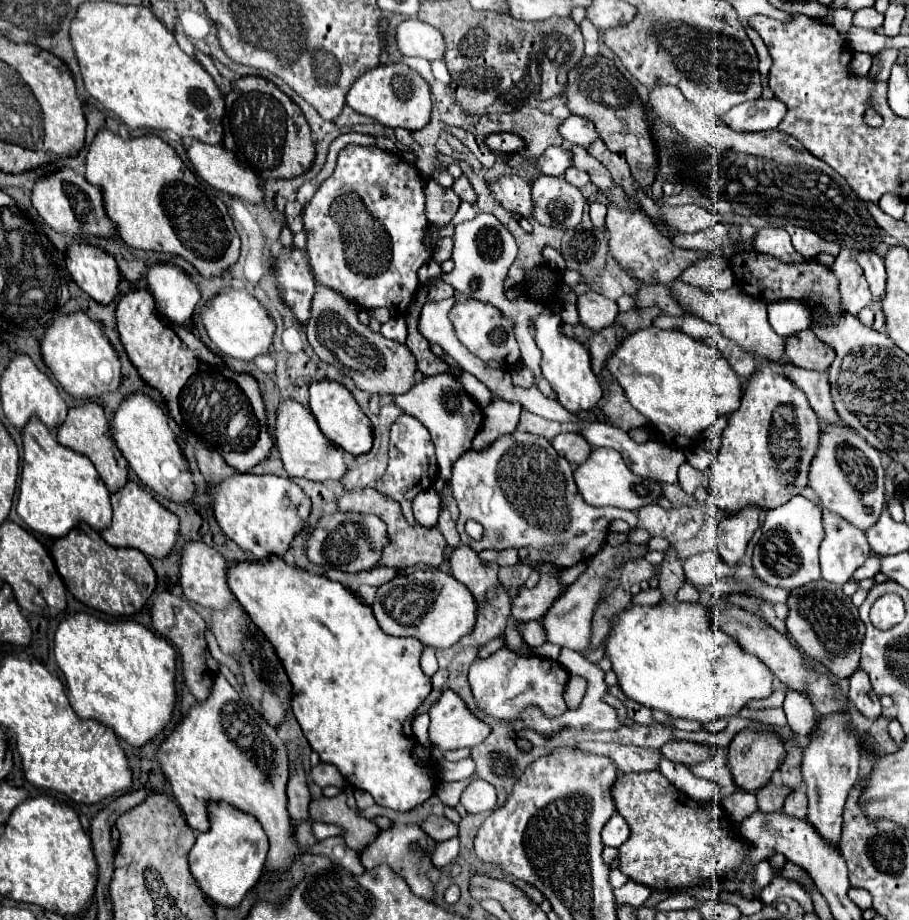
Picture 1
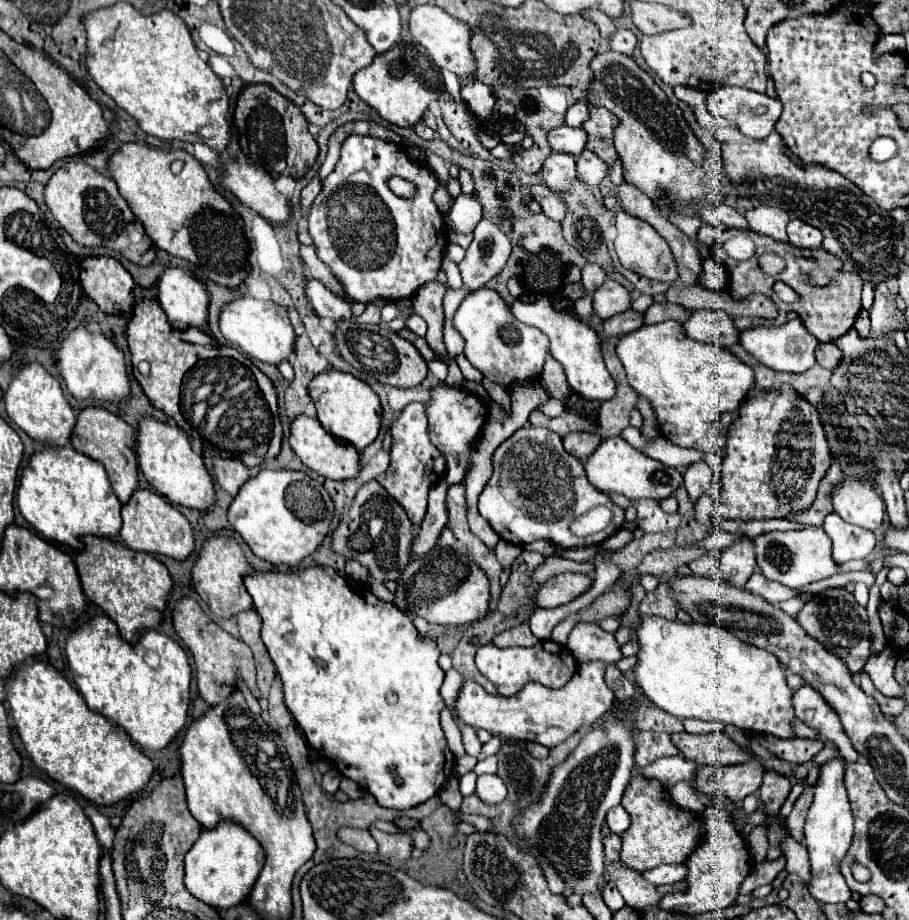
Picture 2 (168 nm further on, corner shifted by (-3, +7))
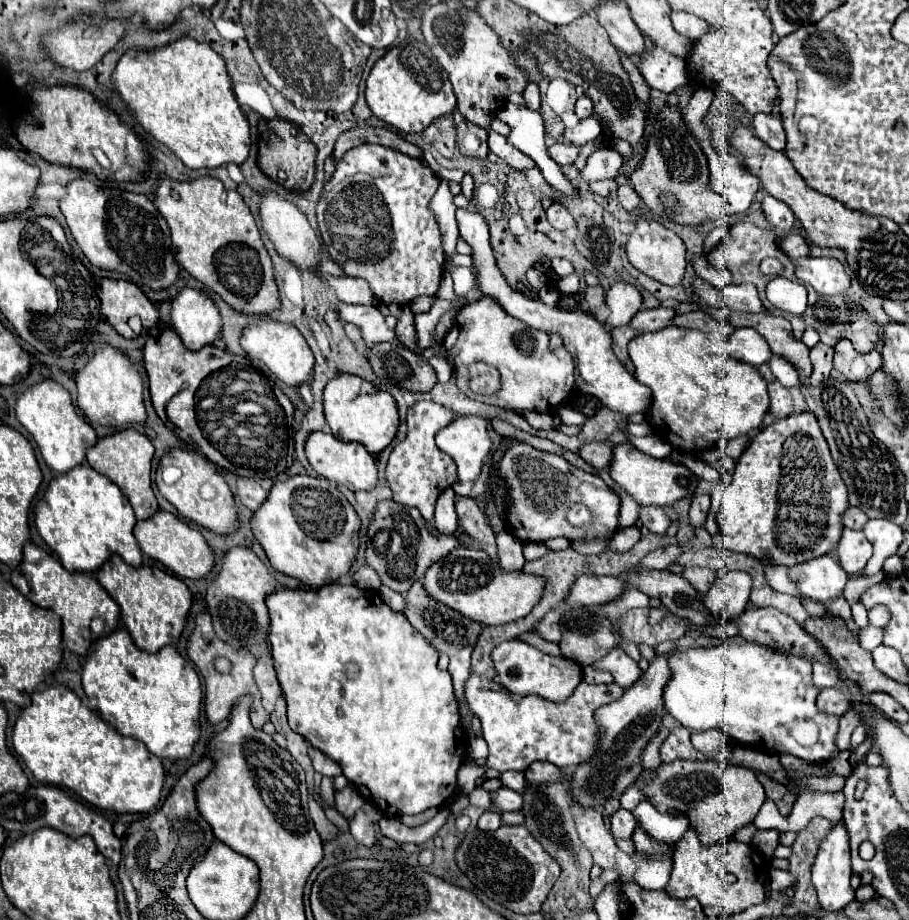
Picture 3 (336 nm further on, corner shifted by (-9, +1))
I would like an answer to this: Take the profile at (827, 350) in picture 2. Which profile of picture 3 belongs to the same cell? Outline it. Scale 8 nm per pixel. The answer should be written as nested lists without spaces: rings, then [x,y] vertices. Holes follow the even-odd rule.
[[[839,340],[839,344],[835,344],[833,366],[847,380],[867,380],[877,368],[883,366],[883,360],[877,350],[871,350],[869,354],[861,354],[853,348],[849,340]]]

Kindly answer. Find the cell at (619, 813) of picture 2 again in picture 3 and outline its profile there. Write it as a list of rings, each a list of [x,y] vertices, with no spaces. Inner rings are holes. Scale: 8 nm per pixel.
[[[619,808],[613,816],[611,816],[611,832],[617,838],[631,838],[633,830],[637,828],[637,820],[631,812]]]

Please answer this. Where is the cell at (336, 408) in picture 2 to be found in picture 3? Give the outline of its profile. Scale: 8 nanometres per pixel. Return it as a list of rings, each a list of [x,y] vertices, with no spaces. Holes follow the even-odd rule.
[[[339,374],[337,378],[333,378],[323,392],[323,404],[331,434],[345,442],[363,444],[367,452],[373,456],[377,456],[383,448],[387,448],[397,434],[399,414],[393,396],[389,392],[377,390],[371,382],[361,380],[359,376]]]

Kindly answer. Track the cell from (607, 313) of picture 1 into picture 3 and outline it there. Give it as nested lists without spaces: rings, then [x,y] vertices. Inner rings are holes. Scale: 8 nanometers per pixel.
[[[615,282],[605,294],[605,302],[611,310],[611,314],[607,318],[607,324],[613,326],[613,328],[615,326],[625,326],[639,312],[641,294],[635,286],[631,286],[627,282]]]

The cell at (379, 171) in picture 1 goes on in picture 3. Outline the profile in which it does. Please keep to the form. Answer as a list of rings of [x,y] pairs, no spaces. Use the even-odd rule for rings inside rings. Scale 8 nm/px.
[[[361,144],[351,148],[337,164],[335,174],[325,184],[317,204],[317,224],[327,254],[343,268],[345,276],[367,280],[373,294],[383,304],[409,304],[417,296],[437,294],[445,264],[441,232],[429,210],[429,202],[437,188],[439,178],[417,158],[379,144]]]

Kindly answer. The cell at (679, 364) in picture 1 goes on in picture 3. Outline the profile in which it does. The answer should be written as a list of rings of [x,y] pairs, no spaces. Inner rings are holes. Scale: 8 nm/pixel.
[[[667,326],[659,332],[639,334],[629,342],[629,356],[635,366],[635,378],[653,390],[653,420],[655,432],[663,436],[677,450],[701,452],[717,446],[721,440],[737,438],[751,430],[761,428],[763,416],[769,410],[767,382],[761,378],[755,366],[739,362],[727,354],[705,354],[705,334],[699,330],[687,330],[679,326]]]

